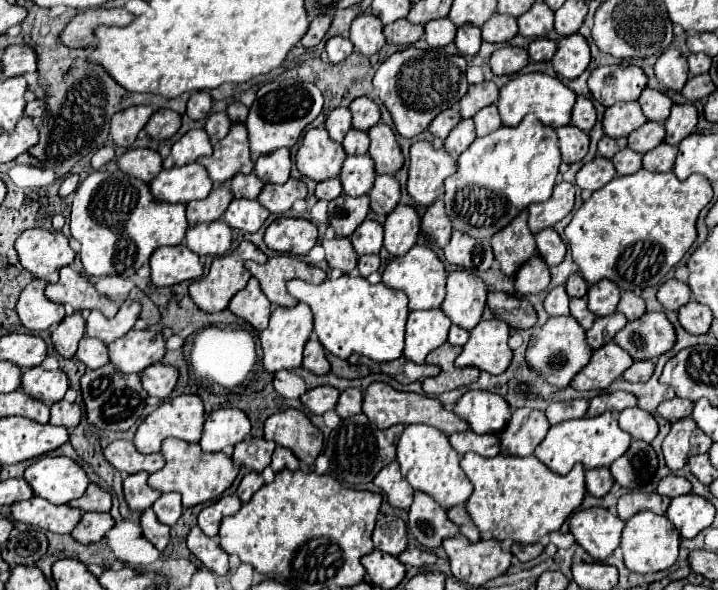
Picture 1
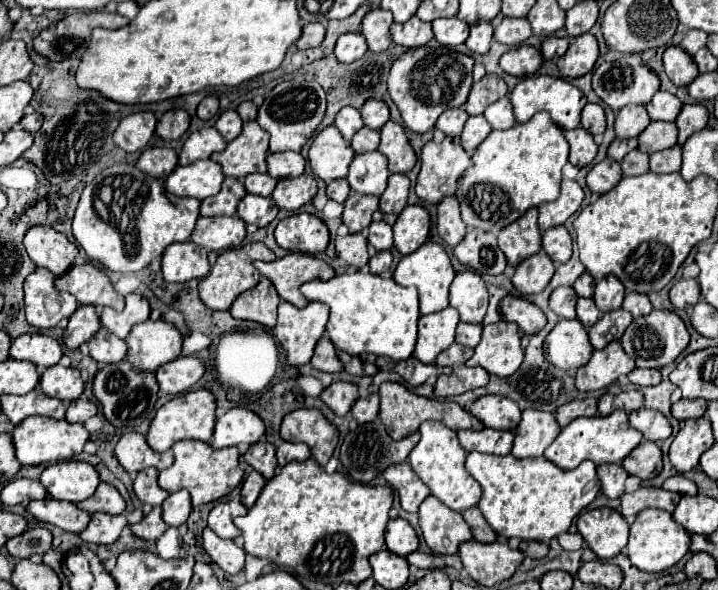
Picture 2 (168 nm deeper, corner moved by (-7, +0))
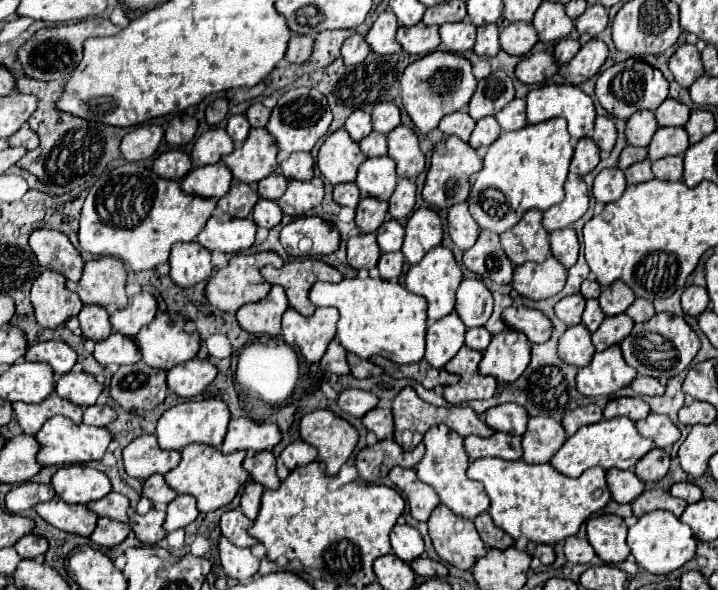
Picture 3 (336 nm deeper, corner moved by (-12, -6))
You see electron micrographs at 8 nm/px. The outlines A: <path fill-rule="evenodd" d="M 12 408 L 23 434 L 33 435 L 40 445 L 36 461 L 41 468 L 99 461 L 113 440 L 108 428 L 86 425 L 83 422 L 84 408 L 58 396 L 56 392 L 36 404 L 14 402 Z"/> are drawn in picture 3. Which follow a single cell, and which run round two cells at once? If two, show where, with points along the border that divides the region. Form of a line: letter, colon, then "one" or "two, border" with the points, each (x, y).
A: two, border (82, 422), (80, 421), (76, 424), (66, 416), (55, 414), (34, 435)

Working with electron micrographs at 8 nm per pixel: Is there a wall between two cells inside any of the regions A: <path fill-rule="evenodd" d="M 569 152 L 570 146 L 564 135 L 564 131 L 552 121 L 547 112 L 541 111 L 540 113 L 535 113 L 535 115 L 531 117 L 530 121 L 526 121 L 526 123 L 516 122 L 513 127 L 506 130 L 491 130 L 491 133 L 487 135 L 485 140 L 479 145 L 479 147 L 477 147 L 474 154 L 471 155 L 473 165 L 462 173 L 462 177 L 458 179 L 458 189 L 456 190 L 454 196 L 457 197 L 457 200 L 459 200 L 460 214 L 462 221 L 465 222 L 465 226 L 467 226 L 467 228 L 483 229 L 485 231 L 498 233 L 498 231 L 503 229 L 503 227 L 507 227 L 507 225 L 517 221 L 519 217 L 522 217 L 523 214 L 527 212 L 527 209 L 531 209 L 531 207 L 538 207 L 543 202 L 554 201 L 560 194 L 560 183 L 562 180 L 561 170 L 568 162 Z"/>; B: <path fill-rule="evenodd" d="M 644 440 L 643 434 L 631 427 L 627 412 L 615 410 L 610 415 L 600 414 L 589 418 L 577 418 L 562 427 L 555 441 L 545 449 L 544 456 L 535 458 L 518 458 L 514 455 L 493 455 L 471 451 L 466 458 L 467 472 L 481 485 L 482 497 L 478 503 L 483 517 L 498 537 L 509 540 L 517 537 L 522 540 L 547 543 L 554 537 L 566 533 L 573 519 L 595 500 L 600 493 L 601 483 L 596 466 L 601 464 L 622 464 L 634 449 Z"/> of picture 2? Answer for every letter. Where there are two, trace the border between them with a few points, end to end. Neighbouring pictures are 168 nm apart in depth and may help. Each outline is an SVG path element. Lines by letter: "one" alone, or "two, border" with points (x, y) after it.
A: one
B: two, border (543, 456), (564, 469), (575, 468), (585, 460), (590, 460), (596, 465)

